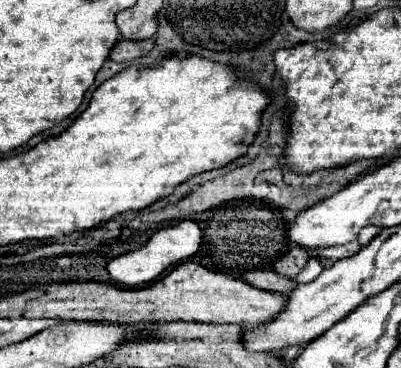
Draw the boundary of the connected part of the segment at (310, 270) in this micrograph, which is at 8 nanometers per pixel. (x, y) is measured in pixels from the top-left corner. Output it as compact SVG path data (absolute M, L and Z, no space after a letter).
M308 259L308 263L304 265L304 269L294 277L294 281L298 283L298 285L302 285L302 283L310 283L312 279L316 279L318 275L322 273L322 265L320 265L320 261L318 259Z

